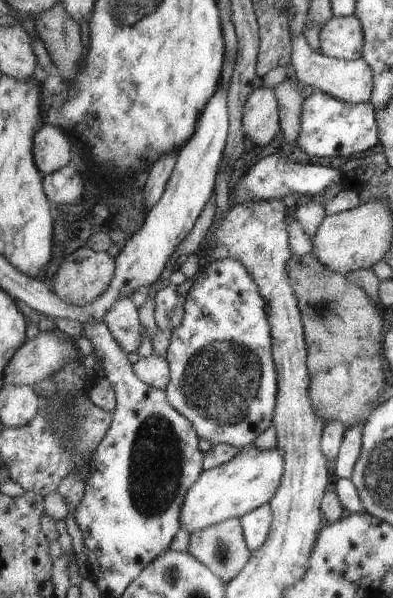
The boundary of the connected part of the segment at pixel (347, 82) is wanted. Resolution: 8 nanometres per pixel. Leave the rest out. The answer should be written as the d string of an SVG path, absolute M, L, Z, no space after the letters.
M305 33L292 34L292 57L290 57L290 71L297 81L310 85L313 90L324 91L334 97L355 104L370 103L375 88L375 73L372 65L364 59L346 61L326 57L316 52L308 43Z

